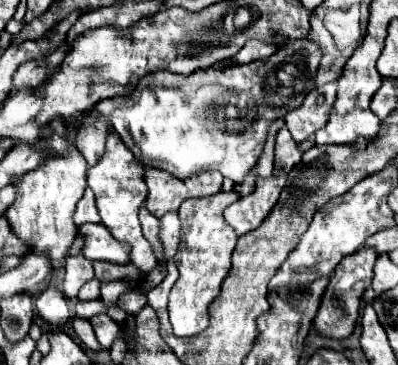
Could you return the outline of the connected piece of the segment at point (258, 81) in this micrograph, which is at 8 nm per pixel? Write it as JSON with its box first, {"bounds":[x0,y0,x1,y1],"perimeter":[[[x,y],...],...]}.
{"bounds":[80,40,322,184],"perimeter":[[[288,40],[270,58],[254,60],[248,64],[224,68],[224,70],[196,70],[190,76],[178,76],[168,72],[154,72],[140,78],[130,96],[108,98],[92,106],[80,116],[104,116],[122,142],[132,150],[134,158],[144,166],[166,170],[176,178],[190,178],[192,174],[218,170],[224,178],[240,184],[244,176],[258,164],[268,128],[274,120],[282,118],[290,110],[298,108],[304,96],[314,90],[314,74],[322,60],[322,50],[312,40]]]}

